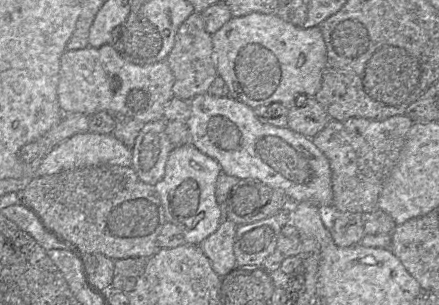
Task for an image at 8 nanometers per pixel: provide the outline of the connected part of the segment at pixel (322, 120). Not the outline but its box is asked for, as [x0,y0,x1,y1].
[287,97,330,138]

